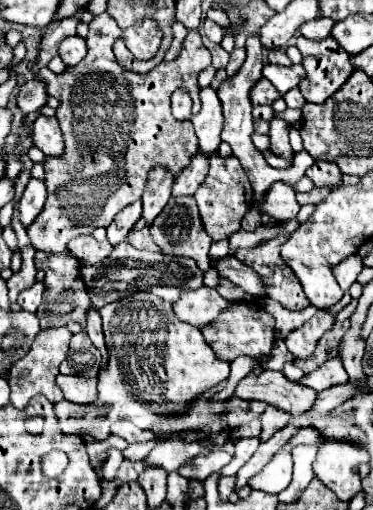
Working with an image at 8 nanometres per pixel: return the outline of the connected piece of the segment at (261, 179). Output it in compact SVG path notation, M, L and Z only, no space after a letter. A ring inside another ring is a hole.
M255 34L255 36L247 36L245 48L247 48L247 60L245 60L245 64L241 66L241 70L239 70L233 78L227 78L227 80L219 86L219 90L217 90L219 100L221 100L221 104L223 104L223 116L225 116L221 140L227 142L227 144L233 148L233 154L237 156L237 160L241 162L241 166L245 168L245 172L247 172L247 176L249 176L249 180L251 180L251 186L253 186L255 196L261 198L261 196L269 190L269 186L271 186L273 182L282 181L294 188L297 182L305 175L307 168L313 166L315 160L313 160L313 156L311 156L307 150L301 150L301 152L295 154L295 162L293 162L293 166L291 166L289 170L277 170L277 168L271 168L271 166L267 164L263 152L259 152L259 150L255 148L255 144L253 144L253 140L251 140L251 136L253 136L253 114L251 114L253 104L251 104L249 94L251 94L251 88L261 80L261 68L263 68L261 50L263 50L263 46L261 46L261 42L259 42L259 36L257 36L257 34Z

